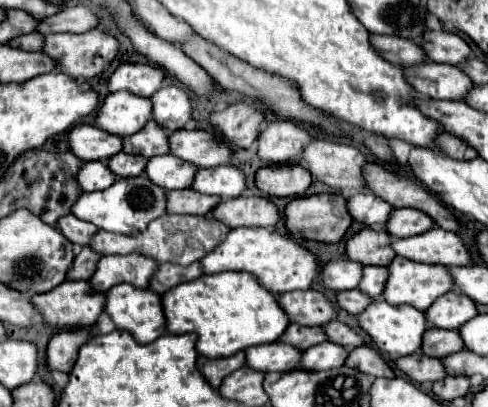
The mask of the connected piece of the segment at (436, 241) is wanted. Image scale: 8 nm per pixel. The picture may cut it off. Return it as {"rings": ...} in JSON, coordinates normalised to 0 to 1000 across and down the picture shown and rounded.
{"rings":[[[904,558],[850,582],[809,587],[805,612],[814,627],[859,646],[920,656],[965,651],[965,617],[957,597],[936,572],[912,568]]]}

